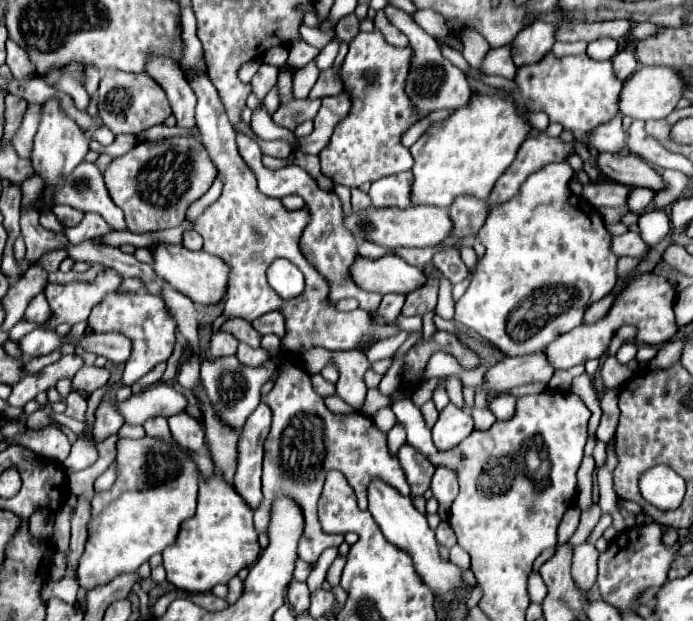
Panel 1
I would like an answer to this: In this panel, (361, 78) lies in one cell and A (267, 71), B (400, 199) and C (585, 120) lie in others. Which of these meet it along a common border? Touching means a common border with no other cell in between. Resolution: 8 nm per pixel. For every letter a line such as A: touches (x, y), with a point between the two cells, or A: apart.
A: apart
B: touches (391, 174)
C: touches (412, 158)

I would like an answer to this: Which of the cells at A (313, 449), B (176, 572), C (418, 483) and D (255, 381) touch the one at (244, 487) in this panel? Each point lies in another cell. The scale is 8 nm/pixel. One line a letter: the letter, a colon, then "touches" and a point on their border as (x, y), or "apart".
A: touches (263, 452)
B: touches (241, 496)
C: apart
D: touches (249, 415)

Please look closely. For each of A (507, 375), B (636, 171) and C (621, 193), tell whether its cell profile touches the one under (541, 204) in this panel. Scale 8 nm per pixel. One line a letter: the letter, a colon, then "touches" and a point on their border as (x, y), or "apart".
A: touches (524, 355)
B: apart
C: touches (589, 202)

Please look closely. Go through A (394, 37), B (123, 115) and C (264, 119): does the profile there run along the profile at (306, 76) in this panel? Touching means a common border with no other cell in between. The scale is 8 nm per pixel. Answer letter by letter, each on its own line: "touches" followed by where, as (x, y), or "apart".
A: apart
B: apart
C: apart

